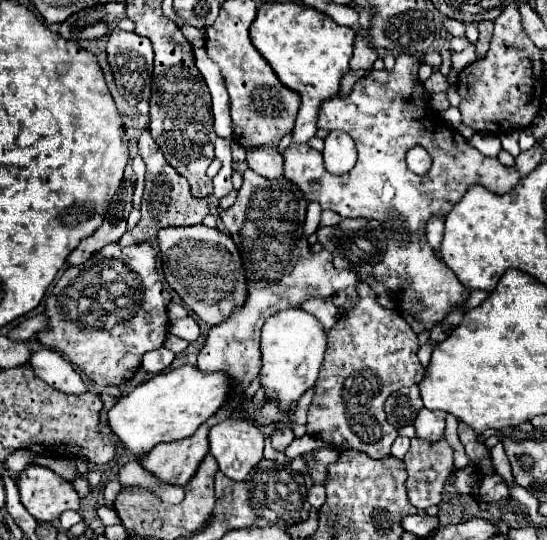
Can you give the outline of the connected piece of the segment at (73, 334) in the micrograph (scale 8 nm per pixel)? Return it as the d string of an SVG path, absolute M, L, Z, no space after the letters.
M118 243L106 245L94 253L84 265L64 269L62 277L50 289L48 299L48 327L38 333L38 341L54 351L60 351L72 365L76 365L88 379L98 385L120 385L130 381L142 365L144 353L160 349L170 329L166 315L170 293L162 285L156 271L156 251L150 243L136 243L120 247Z

